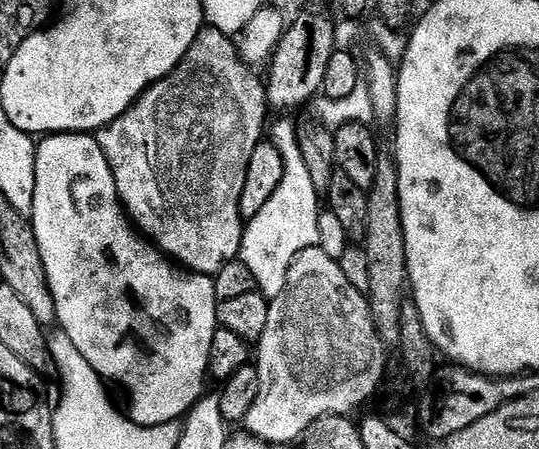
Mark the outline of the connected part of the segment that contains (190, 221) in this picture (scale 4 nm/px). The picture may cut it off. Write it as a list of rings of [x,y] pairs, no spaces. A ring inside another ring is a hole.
[[[204,27],[203,31],[197,34],[193,46],[189,46],[185,58],[181,58],[181,62],[169,75],[157,81],[152,88],[147,88],[131,108],[125,110],[125,114],[118,116],[113,123],[106,124],[97,133],[101,150],[113,170],[113,178],[117,182],[119,201],[123,203],[128,217],[137,225],[138,231],[144,237],[150,238],[155,247],[170,259],[190,271],[201,272],[205,276],[214,277],[216,272],[220,272],[226,264],[230,264],[232,260],[236,259],[243,241],[245,219],[241,212],[241,196],[245,191],[246,175],[253,159],[253,152],[265,140],[265,129],[268,127],[267,112],[269,113],[267,85],[255,72],[258,71],[243,59],[240,49],[232,37],[226,36],[216,28]]]

